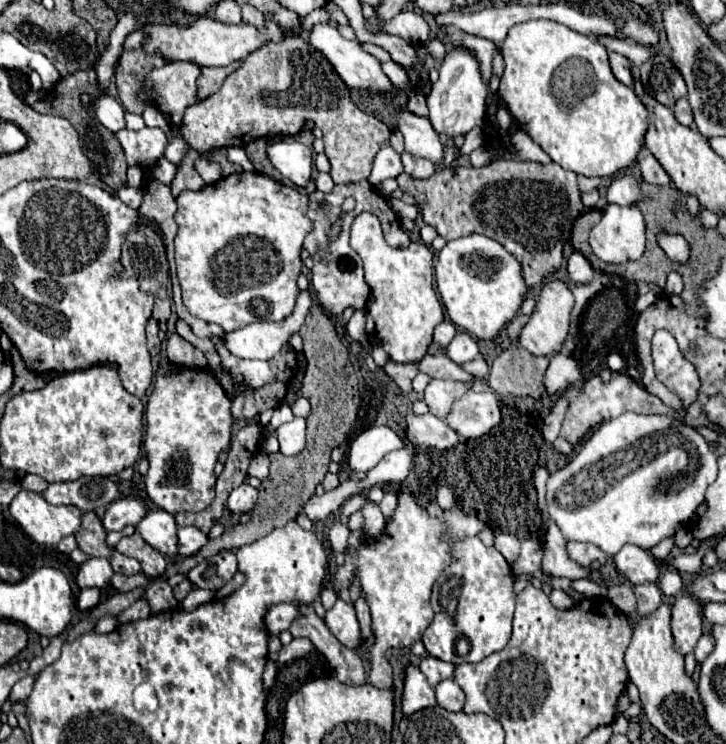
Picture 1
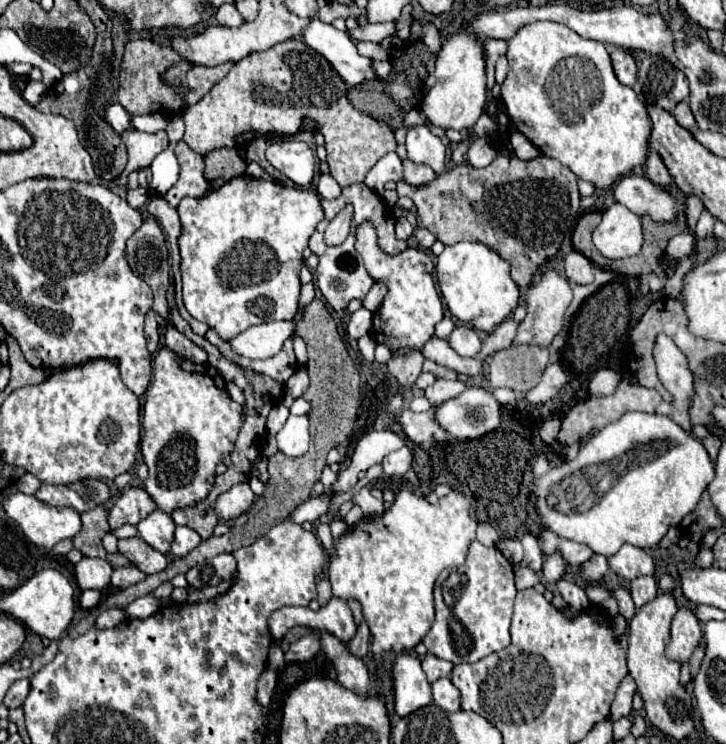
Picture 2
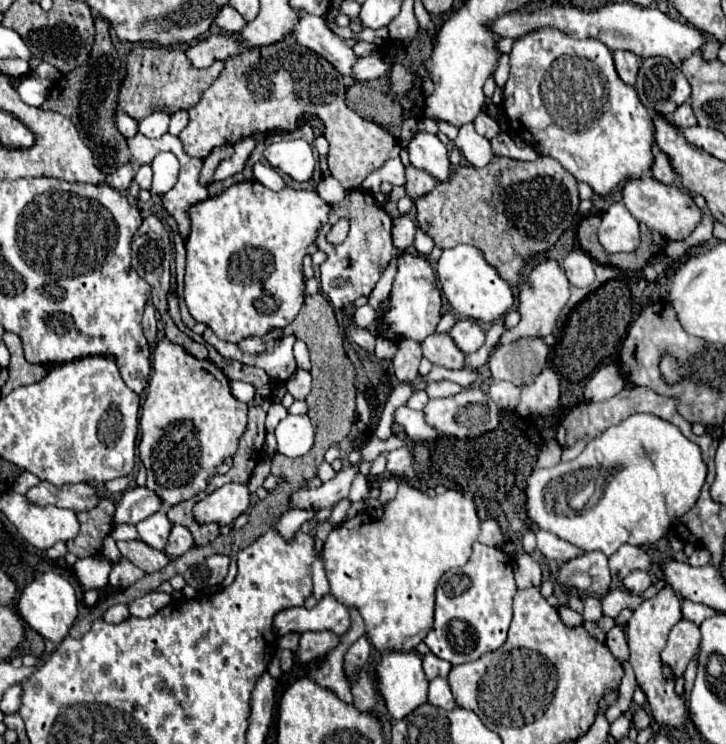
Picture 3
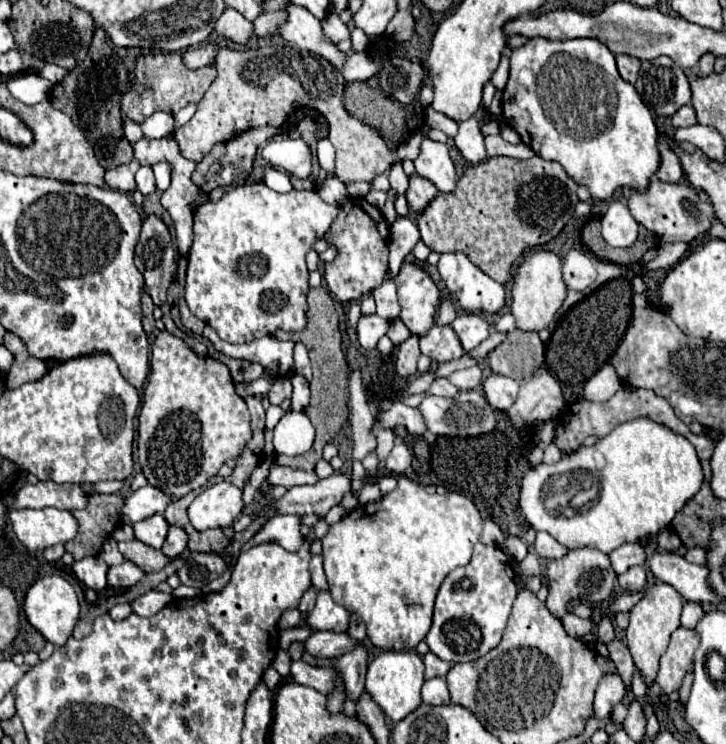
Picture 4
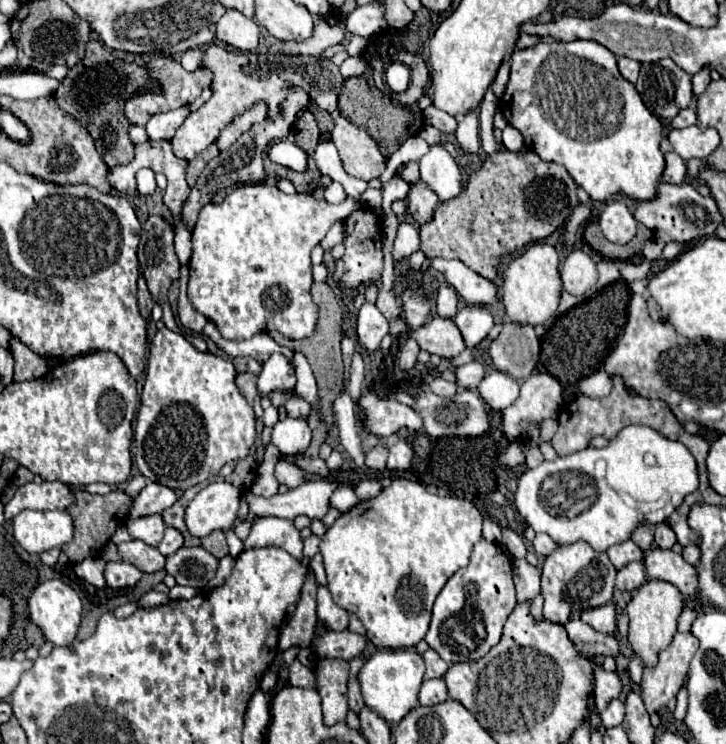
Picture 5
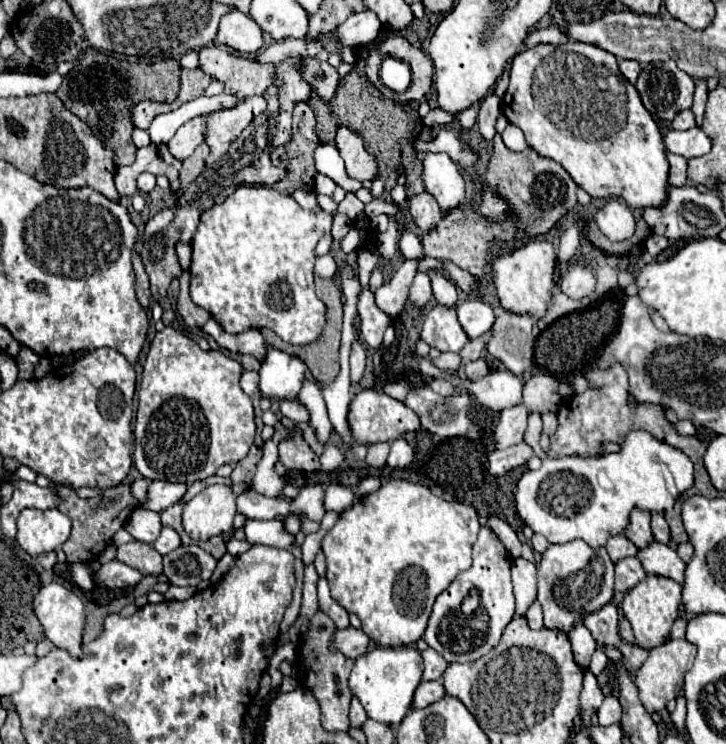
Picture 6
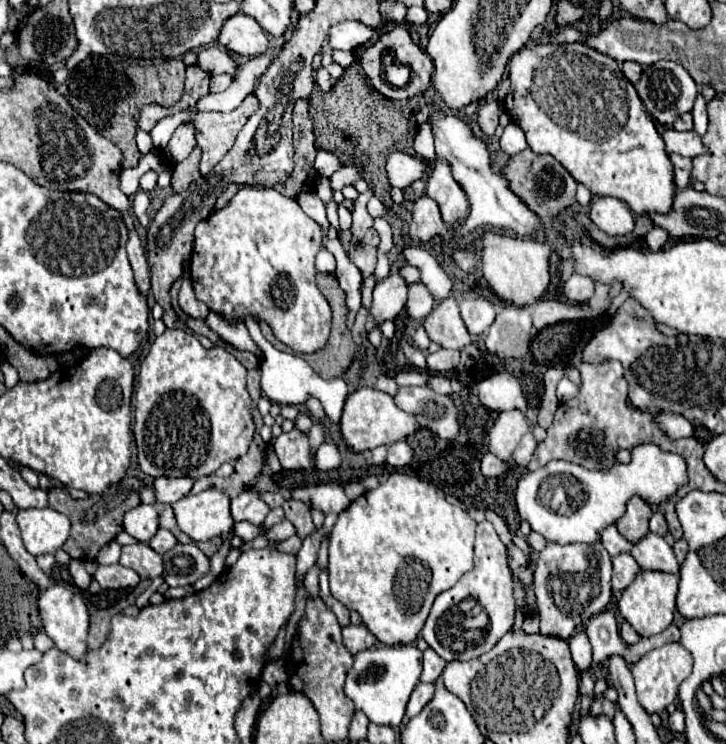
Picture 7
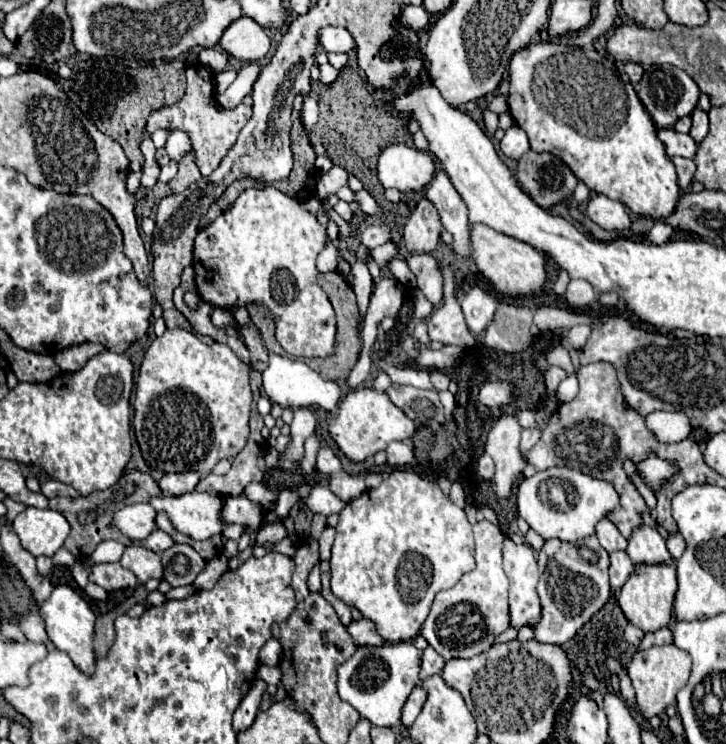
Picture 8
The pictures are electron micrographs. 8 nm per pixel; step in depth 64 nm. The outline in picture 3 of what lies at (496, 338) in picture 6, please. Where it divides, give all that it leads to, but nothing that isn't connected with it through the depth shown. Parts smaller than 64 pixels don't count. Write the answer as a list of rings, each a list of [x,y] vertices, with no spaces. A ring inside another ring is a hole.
[[[520,338],[508,346],[498,346],[490,354],[492,380],[508,380],[516,386],[532,384],[548,362],[550,348],[542,338]]]

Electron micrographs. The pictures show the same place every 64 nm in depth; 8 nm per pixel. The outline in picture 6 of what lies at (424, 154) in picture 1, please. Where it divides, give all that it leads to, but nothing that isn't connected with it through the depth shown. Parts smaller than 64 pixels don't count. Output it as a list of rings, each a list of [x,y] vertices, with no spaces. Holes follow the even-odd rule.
[[[428,154],[424,160],[426,192],[436,198],[442,212],[448,214],[466,204],[466,186],[458,166],[446,154]]]

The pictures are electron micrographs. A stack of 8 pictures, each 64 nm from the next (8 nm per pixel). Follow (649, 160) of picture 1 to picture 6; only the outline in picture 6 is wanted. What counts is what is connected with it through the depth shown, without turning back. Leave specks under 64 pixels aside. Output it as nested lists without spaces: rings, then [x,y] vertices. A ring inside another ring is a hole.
[[[668,154],[668,162],[670,162],[670,186],[684,186],[688,180],[686,176],[688,160],[684,160],[684,156]]]

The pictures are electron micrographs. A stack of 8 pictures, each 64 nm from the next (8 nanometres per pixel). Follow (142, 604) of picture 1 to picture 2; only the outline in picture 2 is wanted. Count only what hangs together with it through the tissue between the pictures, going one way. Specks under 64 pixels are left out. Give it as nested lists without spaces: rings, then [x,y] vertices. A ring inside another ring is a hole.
[[[148,594],[148,596],[142,596],[142,598],[134,600],[134,602],[126,608],[126,614],[128,614],[128,618],[148,618],[148,616],[152,616],[154,612],[158,612],[160,606],[162,606],[162,602],[160,602],[156,596]]]

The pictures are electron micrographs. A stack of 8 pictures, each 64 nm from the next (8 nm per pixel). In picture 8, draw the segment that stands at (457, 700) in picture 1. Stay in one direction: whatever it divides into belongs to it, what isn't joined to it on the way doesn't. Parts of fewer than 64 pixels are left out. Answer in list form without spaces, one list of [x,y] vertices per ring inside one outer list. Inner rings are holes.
[[[416,686],[416,688],[412,690],[410,698],[406,700],[404,708],[402,708],[402,718],[400,718],[400,722],[402,722],[404,728],[410,728],[410,726],[414,724],[416,716],[420,714],[420,710],[422,710],[422,706],[424,706],[424,700],[426,700],[426,692],[422,690],[422,686]]]

